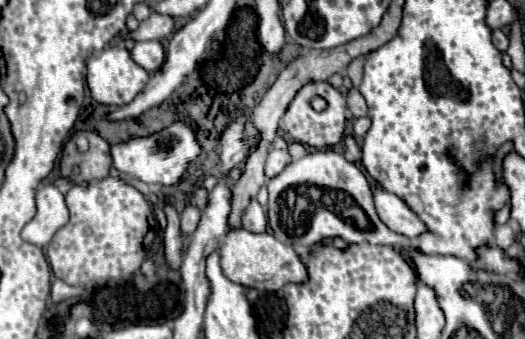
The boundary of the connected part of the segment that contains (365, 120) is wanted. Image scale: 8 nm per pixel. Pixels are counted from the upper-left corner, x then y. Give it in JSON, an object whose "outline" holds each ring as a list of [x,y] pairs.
{"outline":[[[369,116],[357,118],[357,120],[353,122],[353,134],[355,134],[355,138],[363,138],[365,132],[369,130],[369,126],[371,126],[371,118],[369,118]]]}

